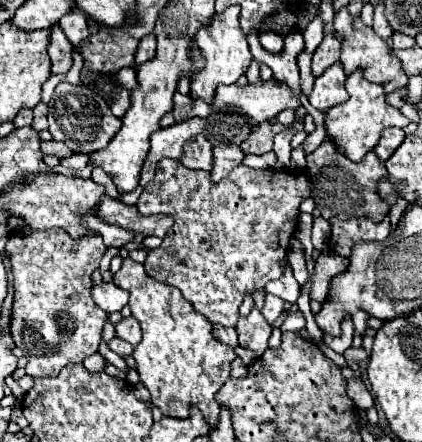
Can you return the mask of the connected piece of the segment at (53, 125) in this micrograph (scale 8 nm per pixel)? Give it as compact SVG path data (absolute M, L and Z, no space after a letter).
M59 83L55 87L55 93L49 107L49 131L55 141L63 141L73 153L85 153L105 149L107 143L113 139L113 135L121 129L121 119L115 117L107 103L89 87L83 85L71 85L71 83Z

